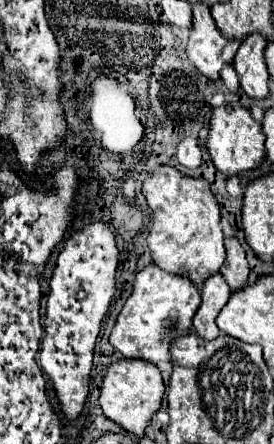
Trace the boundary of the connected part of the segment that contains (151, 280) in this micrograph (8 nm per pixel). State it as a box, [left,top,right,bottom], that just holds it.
[110,263,200,363]

